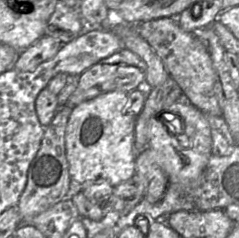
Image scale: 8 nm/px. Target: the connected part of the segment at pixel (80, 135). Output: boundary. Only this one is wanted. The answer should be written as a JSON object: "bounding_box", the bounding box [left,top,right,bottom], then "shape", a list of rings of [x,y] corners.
{"bounding_box":[65,91,136,196],"shape":[[[122,91],[101,94],[73,108],[65,135],[71,177],[69,196],[88,184],[109,183],[116,187],[136,174],[136,117],[128,112],[128,93]]]}

